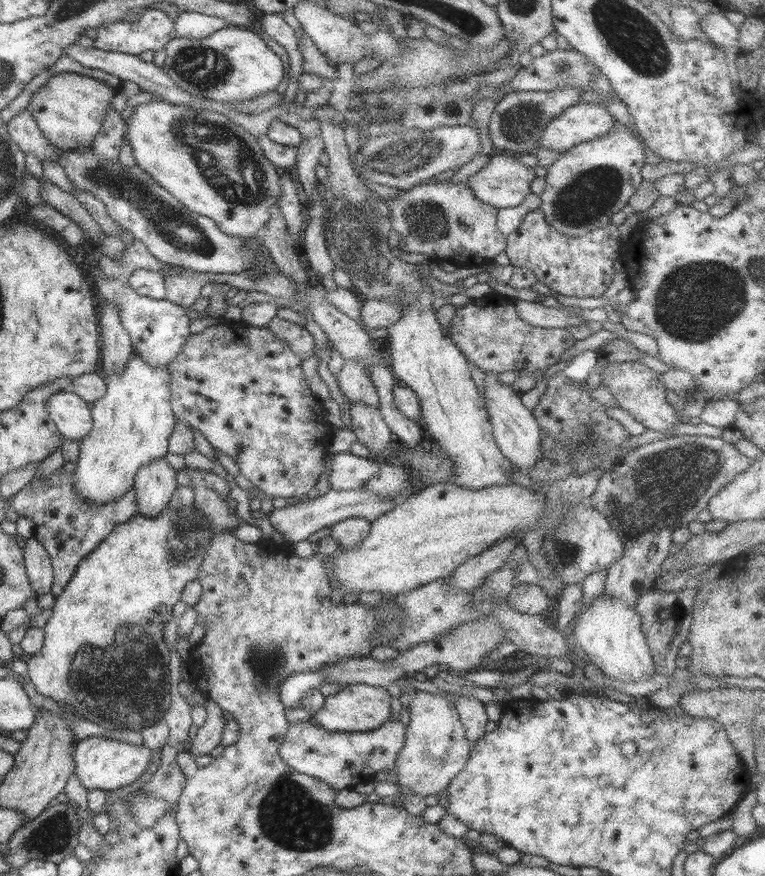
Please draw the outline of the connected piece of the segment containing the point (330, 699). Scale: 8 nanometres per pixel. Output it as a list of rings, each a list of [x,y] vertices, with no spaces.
[[[358,683],[353,685],[345,685],[343,690],[338,694],[328,696],[322,708],[312,714],[312,720],[329,731],[367,731],[382,726],[391,718],[391,695],[388,690]]]

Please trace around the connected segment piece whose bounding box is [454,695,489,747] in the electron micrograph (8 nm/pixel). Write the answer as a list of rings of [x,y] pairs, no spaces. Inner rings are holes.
[[[458,695],[454,705],[459,712],[459,719],[464,725],[467,739],[473,747],[475,742],[486,733],[486,724],[489,720],[484,709],[485,704],[471,695]]]

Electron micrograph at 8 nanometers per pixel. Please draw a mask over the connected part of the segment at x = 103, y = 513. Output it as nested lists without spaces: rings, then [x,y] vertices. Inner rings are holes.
[[[64,468],[52,472],[44,480],[33,478],[25,488],[9,500],[11,507],[24,518],[34,522],[38,543],[47,551],[53,567],[51,593],[60,596],[72,580],[80,562],[92,553],[96,546],[112,532],[117,524],[128,522],[137,514],[138,503],[134,490],[126,492],[120,499],[105,503],[91,503],[82,498],[74,488],[74,473],[67,474]]]

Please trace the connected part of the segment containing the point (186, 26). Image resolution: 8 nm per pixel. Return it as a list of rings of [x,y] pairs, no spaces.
[[[182,12],[175,21],[178,38],[200,40],[226,27],[232,27],[232,24],[223,18],[200,14],[200,12]]]

